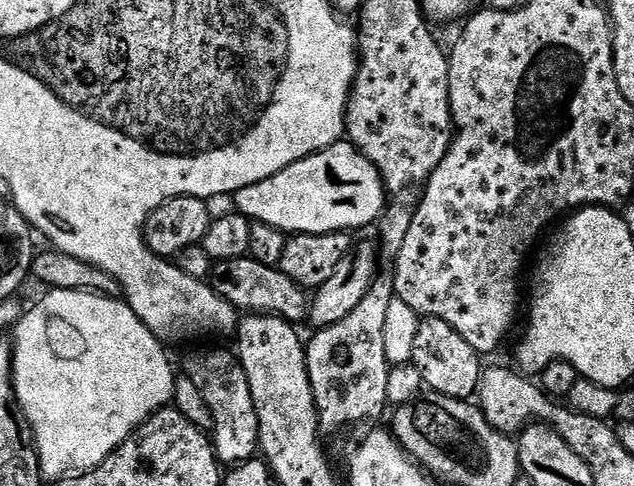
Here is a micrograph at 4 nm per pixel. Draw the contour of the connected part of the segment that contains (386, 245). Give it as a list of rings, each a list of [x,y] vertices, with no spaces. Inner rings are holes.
[[[390,204],[388,208],[386,208],[385,212],[381,214],[379,218],[379,226],[381,225],[381,241],[379,240],[379,264],[377,267],[377,274],[375,275],[375,279],[371,283],[371,291],[367,291],[367,295],[363,295],[363,300],[358,303],[355,307],[355,311],[351,311],[351,315],[347,315],[344,319],[339,319],[339,323],[335,323],[331,327],[327,327],[326,329],[319,329],[316,330],[312,335],[314,336],[313,338],[308,338],[306,347],[305,347],[305,358],[307,359],[307,371],[309,372],[309,382],[311,383],[311,391],[315,395],[315,403],[317,404],[317,420],[320,421],[321,423],[321,428],[322,430],[328,431],[328,429],[345,429],[348,427],[348,425],[361,425],[364,423],[364,421],[373,421],[376,419],[376,417],[381,417],[385,413],[385,407],[390,404],[388,395],[387,395],[387,383],[388,383],[388,377],[389,377],[389,372],[391,370],[391,366],[389,363],[389,360],[387,359],[387,343],[385,340],[383,340],[383,330],[385,330],[385,326],[387,324],[387,310],[391,308],[391,303],[395,298],[397,297],[397,288],[395,287],[395,271],[397,270],[397,260],[399,259],[399,251],[403,251],[403,242],[407,239],[407,230],[411,228],[411,219],[413,218],[413,209],[410,208],[410,206],[405,206],[405,205],[393,205]]]

